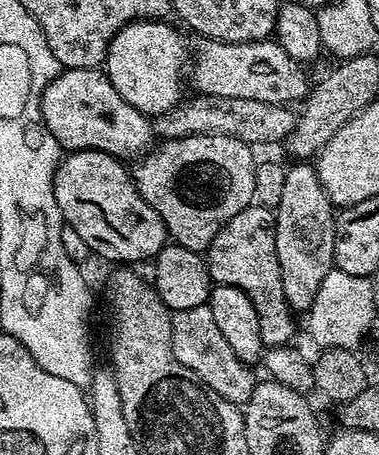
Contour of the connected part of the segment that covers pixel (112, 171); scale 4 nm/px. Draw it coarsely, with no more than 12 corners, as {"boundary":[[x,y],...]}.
{"boundary":[[73,150],[52,191],[112,264],[155,259],[168,229],[129,167]]}

